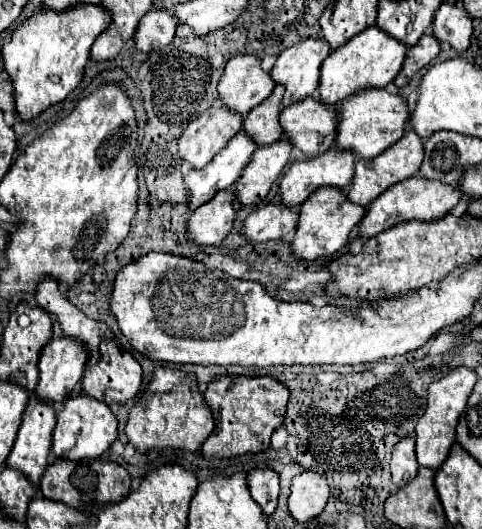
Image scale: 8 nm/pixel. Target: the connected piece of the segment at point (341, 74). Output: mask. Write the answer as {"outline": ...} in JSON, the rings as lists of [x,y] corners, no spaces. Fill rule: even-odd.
{"outline":[[[369,27],[351,39],[351,43],[335,49],[321,65],[319,77],[319,101],[335,105],[341,99],[355,95],[355,91],[365,89],[383,89],[387,87],[399,73],[407,47],[397,39],[383,33],[379,27]]]}

